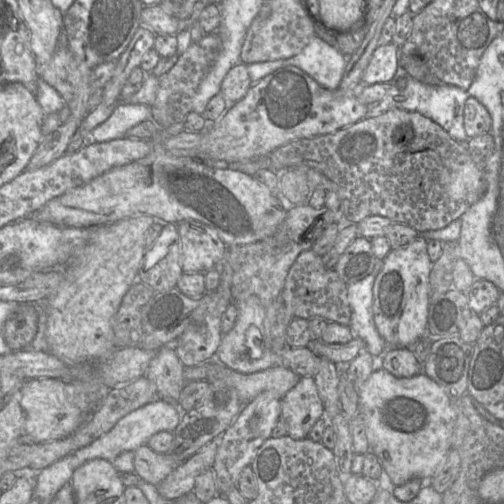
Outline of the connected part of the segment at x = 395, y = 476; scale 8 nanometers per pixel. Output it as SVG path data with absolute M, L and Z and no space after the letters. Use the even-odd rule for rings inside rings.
M377 367L358 388L358 412L362 413L369 449L379 459L392 484L400 486L413 478L428 481L451 449L451 436L456 419L452 399L444 389L422 372L409 378L398 378Z

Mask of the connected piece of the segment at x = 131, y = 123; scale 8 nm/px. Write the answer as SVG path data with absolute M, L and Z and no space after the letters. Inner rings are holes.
M119 103L118 106L114 109L111 116L103 122L101 125L96 127L91 132L82 132L84 146L90 144L102 143L111 140L121 139L125 137L126 132L137 124L149 120L152 118L152 109L151 106L144 104L124 104Z

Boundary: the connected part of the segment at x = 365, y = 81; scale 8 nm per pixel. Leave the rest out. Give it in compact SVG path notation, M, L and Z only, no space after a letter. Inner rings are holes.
M392 42L378 46L362 75L361 85L389 83L400 65L399 48Z

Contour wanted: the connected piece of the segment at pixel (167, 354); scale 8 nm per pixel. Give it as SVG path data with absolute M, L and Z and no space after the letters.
M167 345L157 351L148 366L146 377L156 386L160 399L177 404L180 392L186 384L184 367L174 346Z

